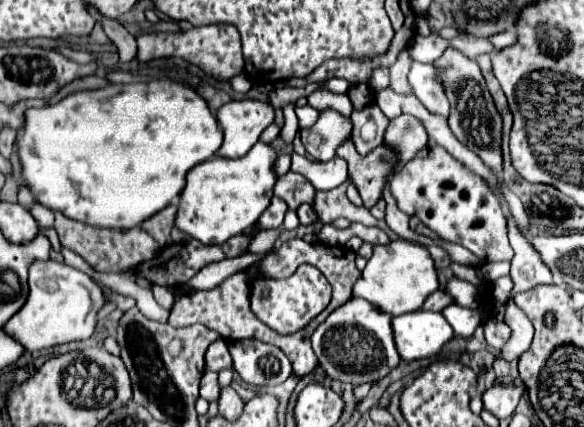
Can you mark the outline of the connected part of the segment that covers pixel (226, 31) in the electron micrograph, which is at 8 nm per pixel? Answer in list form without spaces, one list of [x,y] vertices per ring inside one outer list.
[[[226,23],[196,27],[186,33],[140,33],[138,35],[138,61],[148,63],[152,59],[162,59],[162,57],[180,57],[200,67],[206,75],[218,81],[228,81],[234,75],[242,73],[244,69],[240,33],[234,25],[226,25]]]

